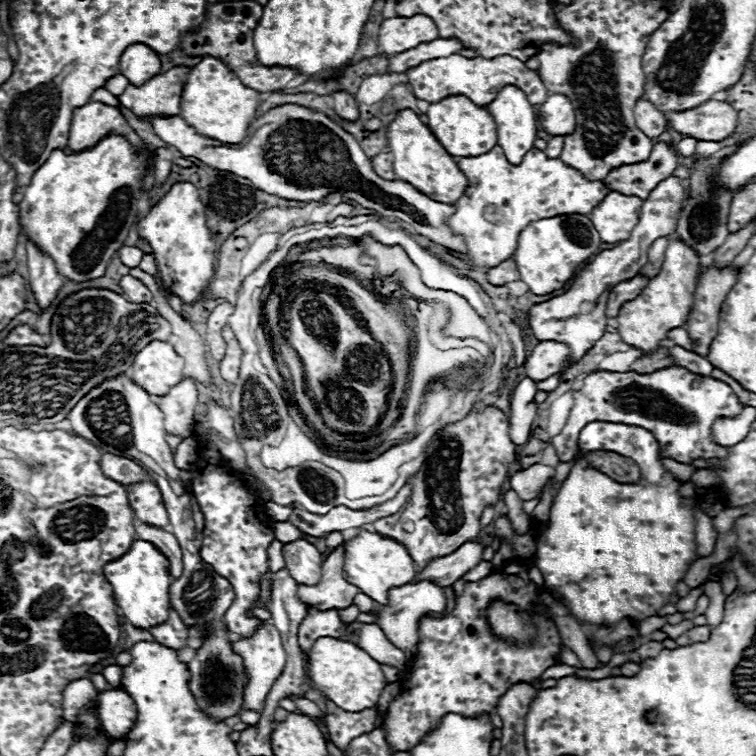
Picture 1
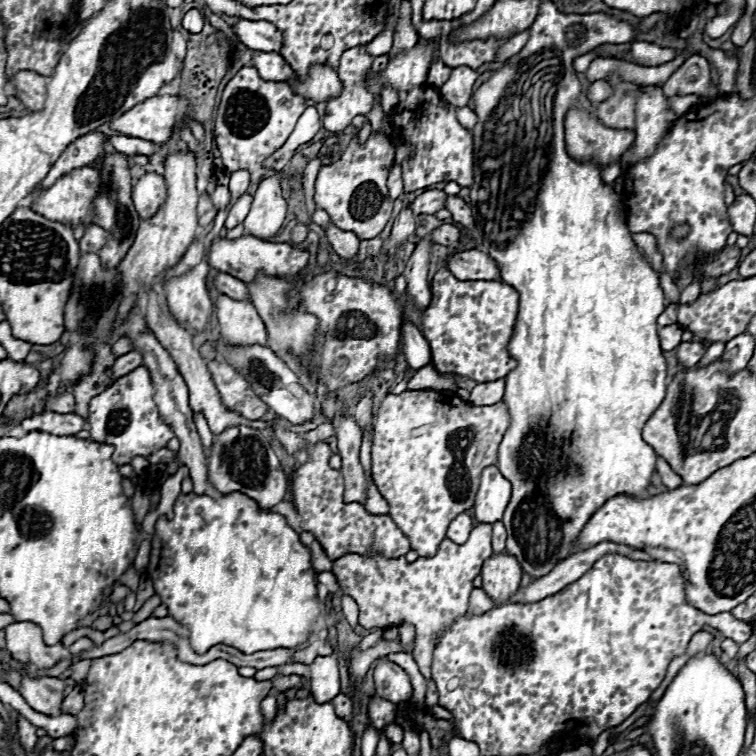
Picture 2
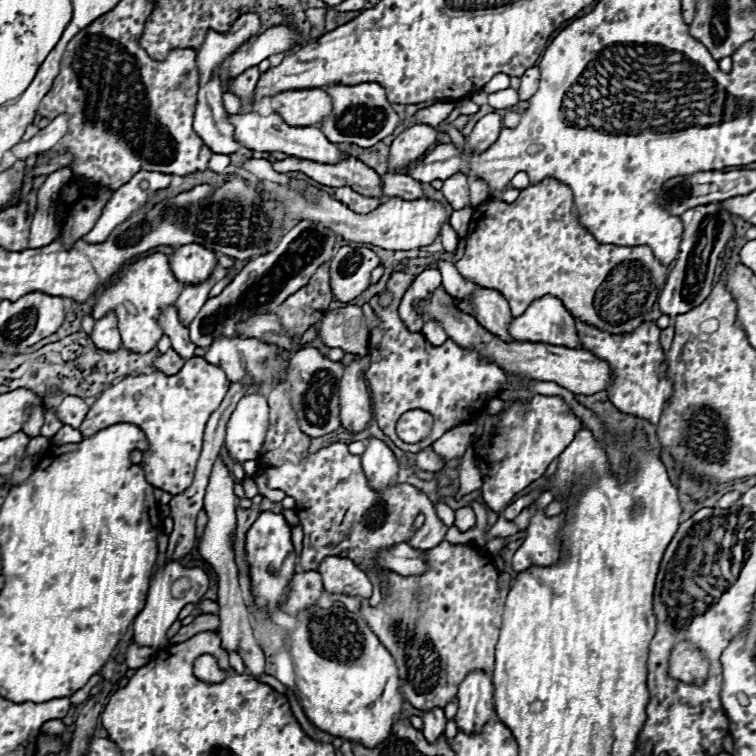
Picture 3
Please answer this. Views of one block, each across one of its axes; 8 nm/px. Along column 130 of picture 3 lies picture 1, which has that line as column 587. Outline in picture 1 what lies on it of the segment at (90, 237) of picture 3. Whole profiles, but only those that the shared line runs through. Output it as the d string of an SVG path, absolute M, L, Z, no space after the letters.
M496 146L486 154L460 158L458 168L470 186L452 204L456 212L448 218L448 226L464 236L466 258L476 266L496 266L508 260L516 250L518 234L530 222L560 214L590 214L610 192L602 180L588 180L576 168L566 166L560 158L548 158L538 148L528 150L518 166L510 164Z

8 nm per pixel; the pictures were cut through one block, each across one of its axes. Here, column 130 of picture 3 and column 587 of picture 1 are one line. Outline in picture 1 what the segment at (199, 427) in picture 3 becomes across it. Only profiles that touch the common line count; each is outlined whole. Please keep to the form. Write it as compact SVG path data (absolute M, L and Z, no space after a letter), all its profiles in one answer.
M668 366L652 374L598 370L586 376L582 388L574 390L572 396L574 396L574 406L570 410L568 422L564 424L562 432L552 438L552 446L556 448L556 454L562 462L572 462L578 458L578 434L580 434L580 428L588 424L588 420L616 420L618 424L640 424L640 428L649 430L656 436L662 458L672 458L682 464L688 464L694 458L708 460L716 456L716 444L710 438L712 422L720 416L736 416L742 410L740 400L734 396L728 384L710 376L696 376L694 372L688 372L686 368L680 368L680 366Z

